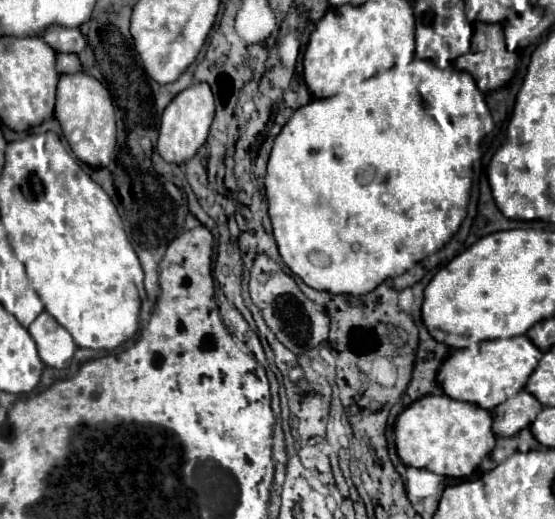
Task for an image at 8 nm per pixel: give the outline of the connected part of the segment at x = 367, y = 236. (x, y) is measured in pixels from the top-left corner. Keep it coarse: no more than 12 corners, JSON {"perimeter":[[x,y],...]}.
{"perimeter":[[410,59],[284,125],[284,263],[362,295],[442,249],[494,129]]}

